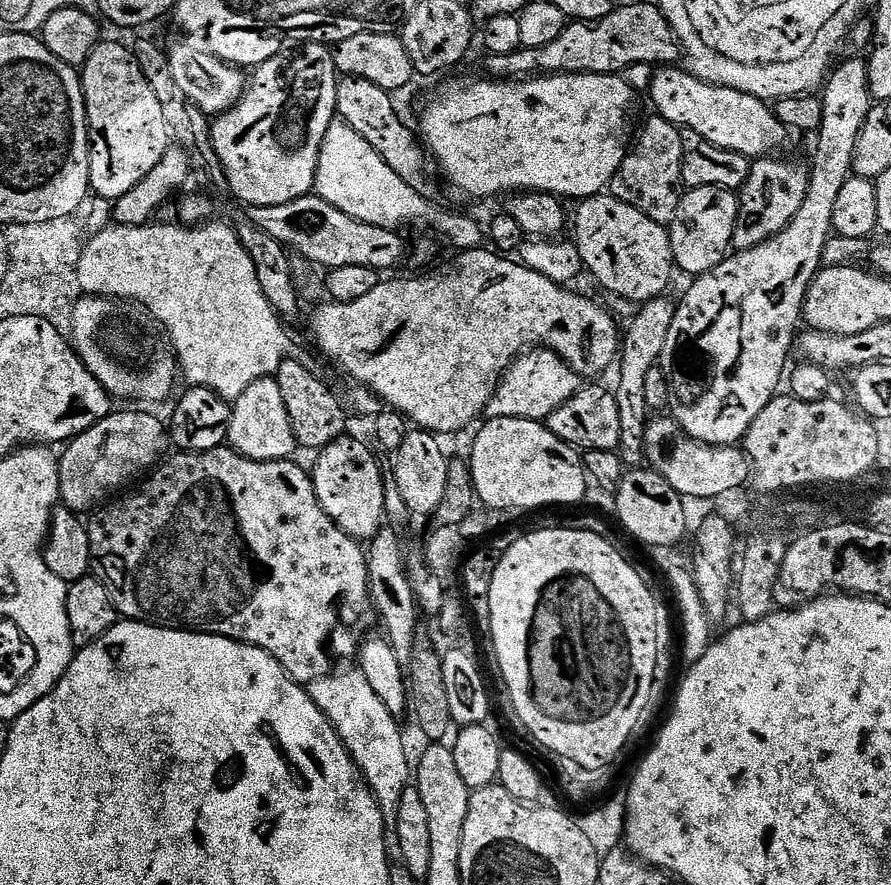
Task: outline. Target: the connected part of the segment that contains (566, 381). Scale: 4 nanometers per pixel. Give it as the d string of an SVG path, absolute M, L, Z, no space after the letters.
M534 348L520 353L513 360L511 366L505 370L499 386L496 387L495 394L490 398L486 412L493 420L498 418L522 418L523 420L544 422L547 421L550 414L554 414L554 410L558 410L558 406L562 406L562 402L574 398L574 394L578 394L581 387L582 378L557 352L551 352L549 348Z

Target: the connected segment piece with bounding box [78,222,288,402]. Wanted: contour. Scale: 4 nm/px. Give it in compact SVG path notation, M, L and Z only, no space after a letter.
M149 222L138 225L136 228L131 228L130 225L113 223L111 226L105 226L97 236L92 237L88 245L82 250L82 258L78 262L80 291L84 296L106 296L113 300L130 300L139 304L157 325L163 328L164 324L165 329L163 328L163 331L172 345L172 351L176 354L176 363L183 379L185 376L189 380L187 382L189 385L209 388L217 392L223 400L235 402L246 390L246 386L265 378L275 377L278 366L286 358L287 352L284 351L288 348L288 336L284 333L283 328L285 325L263 294L262 287L258 284L254 262L251 260L250 254L243 249L242 242L239 241L230 223L210 224L210 222L204 222L199 226L181 226L176 222L174 224L156 223Z

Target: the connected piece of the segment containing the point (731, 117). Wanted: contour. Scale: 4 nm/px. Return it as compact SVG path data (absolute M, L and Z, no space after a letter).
M660 66L652 73L650 97L655 115L681 130L702 134L706 142L749 158L768 158L788 140L789 129L765 101L733 88L710 84L680 66Z

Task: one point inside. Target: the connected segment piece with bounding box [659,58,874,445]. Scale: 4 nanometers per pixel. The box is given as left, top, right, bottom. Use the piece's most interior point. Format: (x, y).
(725, 354)

